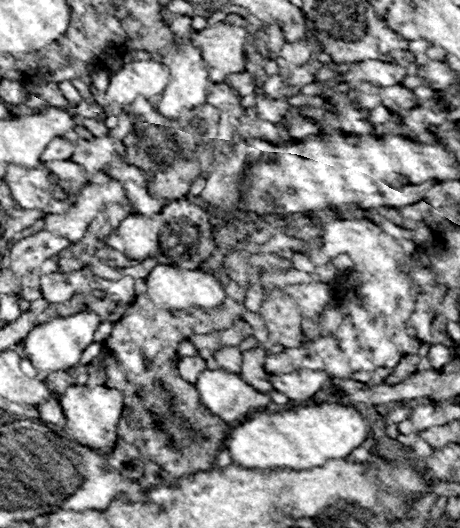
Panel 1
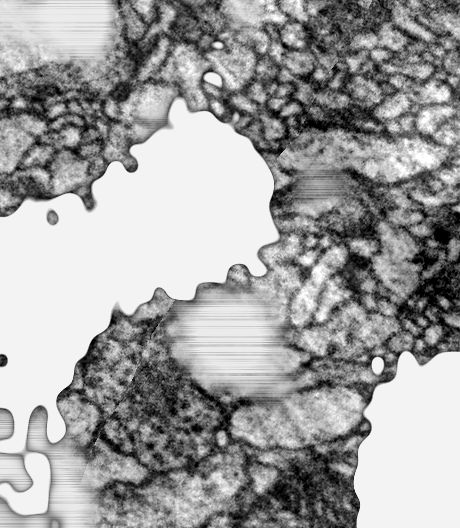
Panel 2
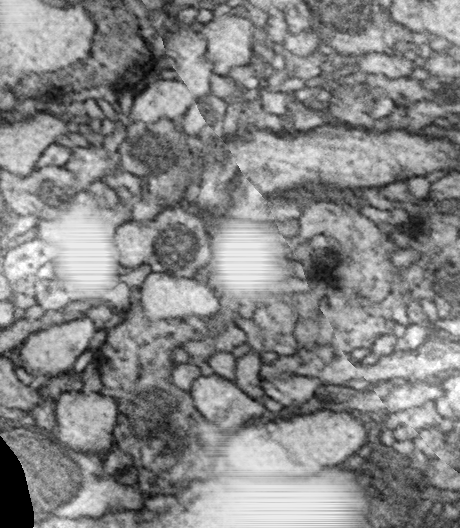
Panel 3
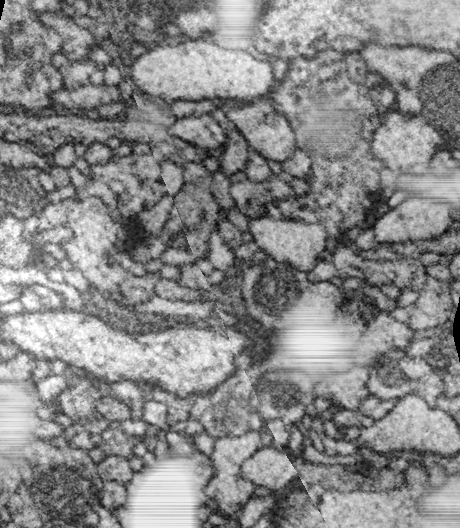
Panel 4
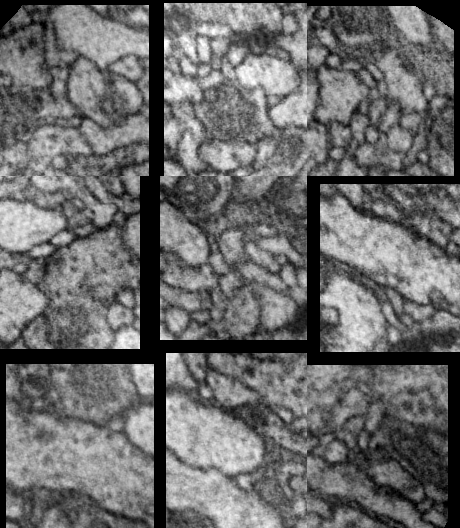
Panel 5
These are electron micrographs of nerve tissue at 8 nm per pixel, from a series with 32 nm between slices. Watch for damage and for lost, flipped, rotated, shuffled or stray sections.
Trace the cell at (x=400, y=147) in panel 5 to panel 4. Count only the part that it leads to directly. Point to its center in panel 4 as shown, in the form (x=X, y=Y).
(x=113, y=467)

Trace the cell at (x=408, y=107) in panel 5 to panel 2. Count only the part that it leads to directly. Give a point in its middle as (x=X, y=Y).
(x=258, y=9)

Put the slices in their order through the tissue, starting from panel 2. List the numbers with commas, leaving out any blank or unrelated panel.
2, 4, 3, 1, 5

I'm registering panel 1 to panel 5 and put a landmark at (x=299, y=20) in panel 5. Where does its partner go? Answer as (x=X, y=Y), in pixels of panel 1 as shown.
(x=136, y=17)

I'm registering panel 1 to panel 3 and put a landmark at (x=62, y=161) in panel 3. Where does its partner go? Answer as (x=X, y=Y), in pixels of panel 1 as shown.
(x=68, y=154)

